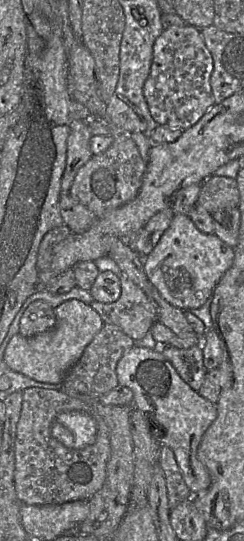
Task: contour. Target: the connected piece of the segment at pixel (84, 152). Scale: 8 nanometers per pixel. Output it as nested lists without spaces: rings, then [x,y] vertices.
[[[74,120],[67,138],[66,165],[61,179],[61,194],[69,192],[78,170],[92,157],[88,123]]]

